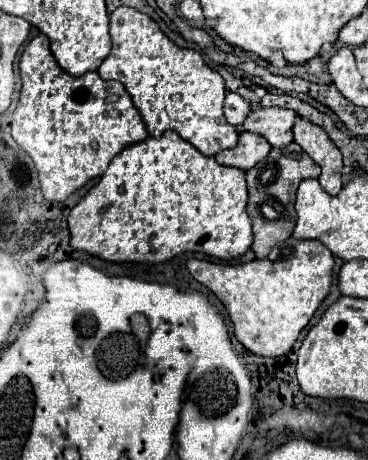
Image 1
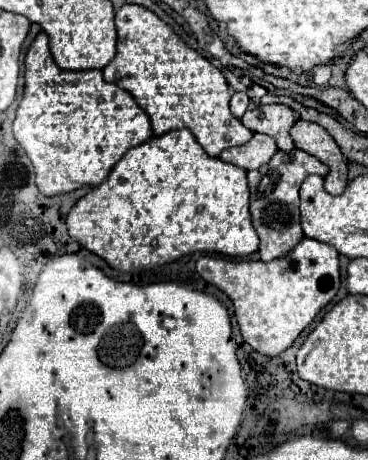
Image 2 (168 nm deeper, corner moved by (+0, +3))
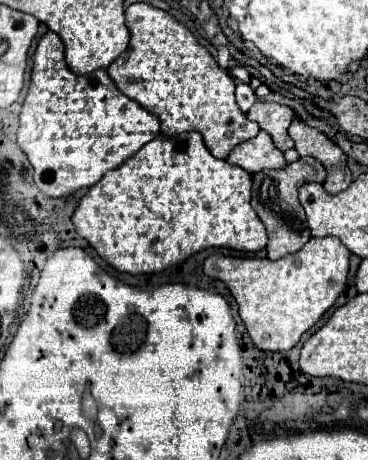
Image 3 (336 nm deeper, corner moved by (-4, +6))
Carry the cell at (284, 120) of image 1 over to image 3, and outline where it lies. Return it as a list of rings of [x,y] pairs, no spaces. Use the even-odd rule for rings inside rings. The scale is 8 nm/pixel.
[[[256,102],[246,116],[258,122],[258,126],[272,136],[272,142],[280,152],[286,152],[294,146],[292,138],[288,136],[288,126],[294,120],[294,112],[288,106],[274,102]]]

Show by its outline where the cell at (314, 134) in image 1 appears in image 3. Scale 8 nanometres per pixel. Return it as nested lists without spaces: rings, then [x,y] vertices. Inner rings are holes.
[[[298,118],[290,124],[288,134],[294,140],[294,150],[298,152],[300,158],[312,156],[322,162],[322,166],[328,172],[326,184],[324,184],[324,190],[328,194],[338,194],[352,184],[352,172],[346,164],[346,154],[334,142],[330,142],[330,138],[306,126]]]

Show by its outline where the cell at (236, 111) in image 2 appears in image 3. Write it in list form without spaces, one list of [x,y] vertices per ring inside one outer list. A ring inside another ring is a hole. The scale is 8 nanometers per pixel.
[[[238,84],[238,86],[236,86],[236,102],[238,102],[238,106],[240,106],[242,112],[248,112],[250,106],[252,106],[256,100],[258,100],[258,98],[256,98],[254,90],[252,90],[248,84]]]

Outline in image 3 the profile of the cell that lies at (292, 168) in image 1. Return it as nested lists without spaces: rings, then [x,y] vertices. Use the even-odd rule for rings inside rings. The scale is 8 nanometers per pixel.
[[[300,158],[282,170],[262,170],[252,178],[254,178],[252,208],[256,210],[258,218],[264,222],[268,232],[268,246],[266,246],[268,258],[280,260],[286,254],[294,254],[312,238],[304,208],[298,202],[298,188],[304,182],[324,182],[326,170],[316,158]]]

